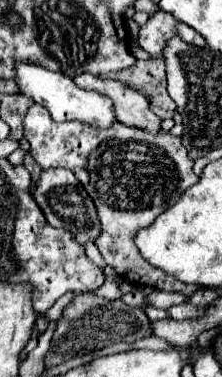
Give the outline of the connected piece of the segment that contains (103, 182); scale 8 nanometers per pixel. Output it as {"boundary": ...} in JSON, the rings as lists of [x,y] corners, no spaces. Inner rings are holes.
{"boundary":[[[31,105],[25,115],[25,139],[31,143],[31,157],[43,167],[65,167],[75,173],[89,197],[95,201],[101,235],[95,245],[105,263],[111,265],[123,279],[137,285],[151,285],[163,291],[191,295],[197,285],[175,281],[165,271],[149,265],[135,249],[133,237],[137,229],[155,221],[161,211],[167,211],[185,189],[195,185],[199,177],[193,173],[193,161],[181,143],[181,137],[169,131],[145,133],[115,121],[109,129],[93,129],[83,121],[57,123],[49,117],[43,105]],[[163,207],[163,209],[161,209]]]}

